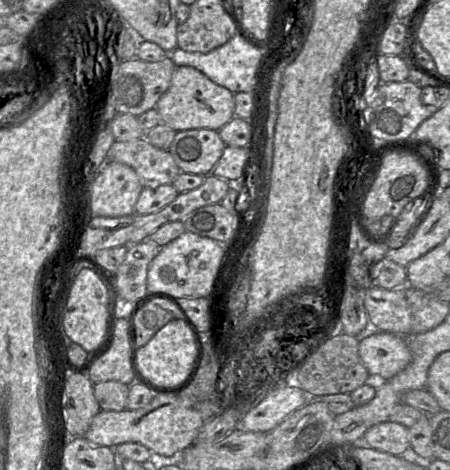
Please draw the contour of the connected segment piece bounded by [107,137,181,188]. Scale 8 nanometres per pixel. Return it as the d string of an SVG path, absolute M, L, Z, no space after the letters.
M145 137L115 141L108 151L107 161L116 161L133 168L143 188L172 184L181 173L170 152L154 147Z

